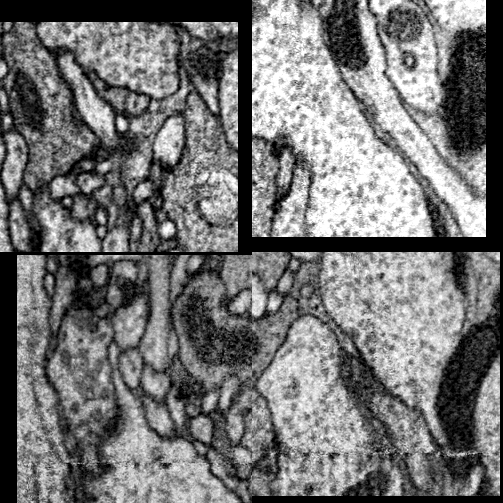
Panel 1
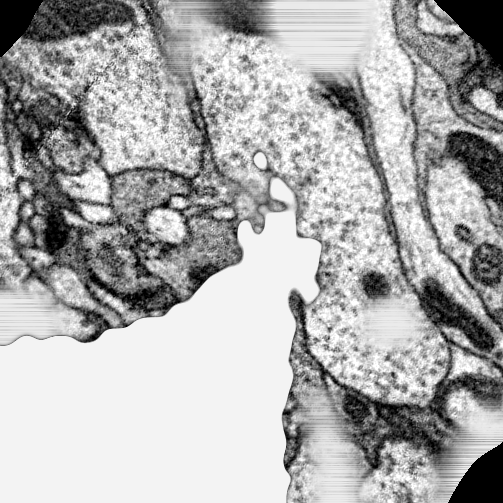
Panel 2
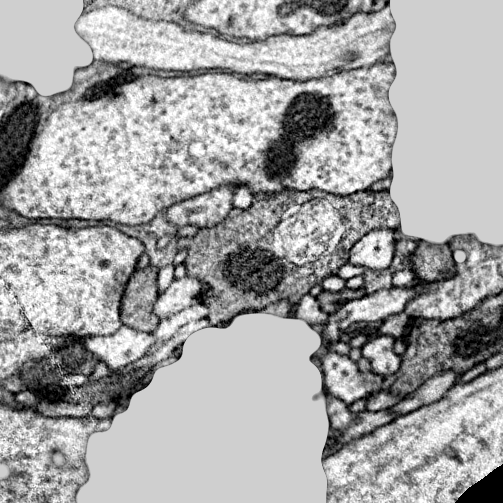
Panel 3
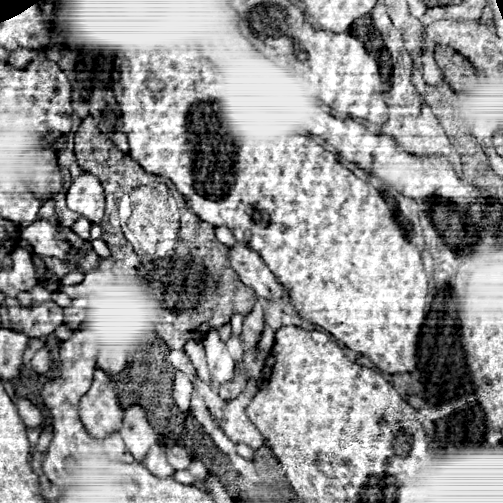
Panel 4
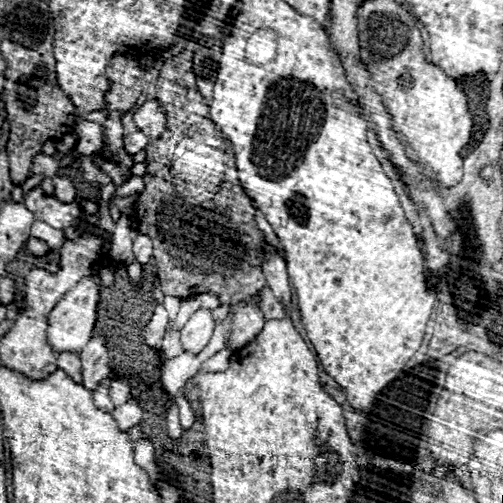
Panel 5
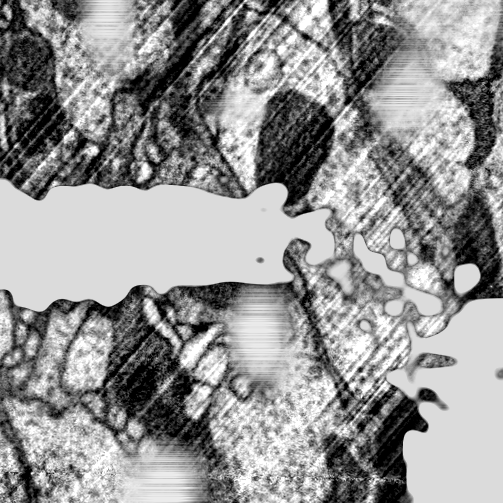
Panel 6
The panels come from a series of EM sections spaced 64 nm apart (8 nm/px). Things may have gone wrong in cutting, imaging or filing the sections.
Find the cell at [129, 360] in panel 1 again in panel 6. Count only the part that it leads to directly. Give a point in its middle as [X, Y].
[95, 403]

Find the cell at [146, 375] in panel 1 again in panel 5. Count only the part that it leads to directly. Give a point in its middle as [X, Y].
[102, 400]

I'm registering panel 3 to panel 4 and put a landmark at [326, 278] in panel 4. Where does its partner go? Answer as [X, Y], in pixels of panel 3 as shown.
[132, 176]

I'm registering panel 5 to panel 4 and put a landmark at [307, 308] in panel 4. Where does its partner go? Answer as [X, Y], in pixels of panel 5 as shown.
[302, 314]

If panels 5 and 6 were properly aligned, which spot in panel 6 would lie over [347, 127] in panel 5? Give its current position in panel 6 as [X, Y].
[353, 145]

